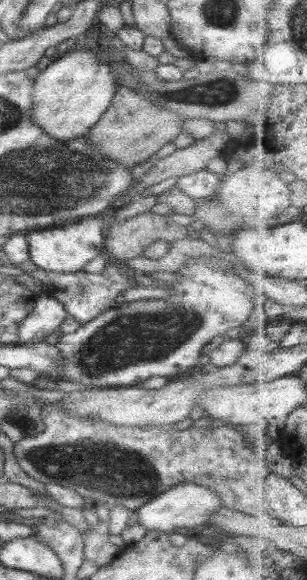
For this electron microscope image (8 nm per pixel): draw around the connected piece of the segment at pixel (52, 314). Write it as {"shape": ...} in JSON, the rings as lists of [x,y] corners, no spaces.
{"shape":[[[46,294],[35,298],[32,310],[20,322],[17,330],[17,343],[25,345],[34,340],[52,340],[58,334],[58,327],[67,317],[64,307],[56,298]]]}

